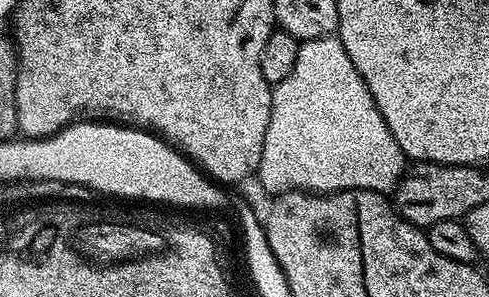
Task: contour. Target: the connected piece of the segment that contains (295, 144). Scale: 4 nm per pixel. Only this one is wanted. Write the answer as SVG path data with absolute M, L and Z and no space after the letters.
M335 35L300 42L293 73L285 81L274 84L271 92L269 129L265 129L265 145L261 149L261 161L257 180L267 191L309 191L334 193L337 191L390 192L402 179L405 156L401 145L389 133L385 117L373 101L373 93L365 85L357 65L349 61L345 45Z

